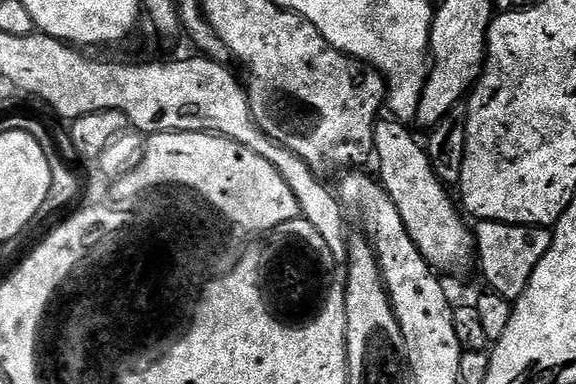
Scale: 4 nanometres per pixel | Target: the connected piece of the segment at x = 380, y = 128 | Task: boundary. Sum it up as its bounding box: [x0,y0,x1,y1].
[374,117,474,275]

